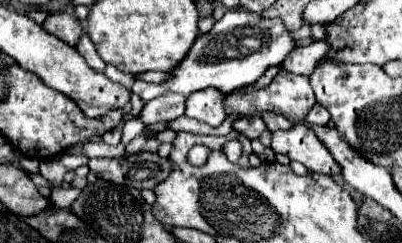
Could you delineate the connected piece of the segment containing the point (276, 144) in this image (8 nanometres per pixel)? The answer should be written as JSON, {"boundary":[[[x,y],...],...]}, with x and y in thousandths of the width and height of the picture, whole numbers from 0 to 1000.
{"boundary":[[[734,510],[724,535],[689,535],[674,551],[674,609],[684,634],[709,634],[719,658],[749,667],[769,708],[848,716],[848,683],[818,617],[789,576],[784,543],[759,510]]]}

